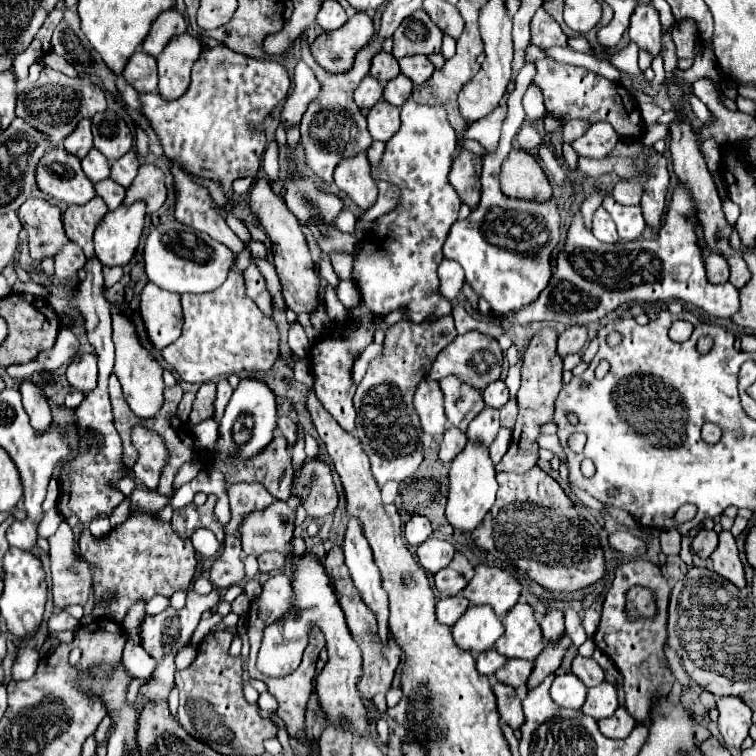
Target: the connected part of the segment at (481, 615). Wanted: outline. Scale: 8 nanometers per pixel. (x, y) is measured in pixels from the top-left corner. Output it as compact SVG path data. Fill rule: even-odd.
M469 606L453 626L453 638L459 648L465 648L473 654L493 648L501 634L503 624L489 606Z

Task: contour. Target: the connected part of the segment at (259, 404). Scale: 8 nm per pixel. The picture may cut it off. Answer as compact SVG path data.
M241 378L219 424L217 460L233 456L247 460L249 456L257 456L257 452L263 452L265 446L269 446L269 442L273 440L275 428L277 428L277 404L273 392L255 378Z

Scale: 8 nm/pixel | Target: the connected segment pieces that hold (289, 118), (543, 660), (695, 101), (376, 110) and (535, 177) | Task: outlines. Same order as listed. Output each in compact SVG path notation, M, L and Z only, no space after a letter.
M299 60L299 64L295 66L293 82L295 82L295 86L293 86L291 94L287 96L287 102L281 112L281 126L285 130L299 124L305 108L309 106L311 100L317 98L317 92L321 90L319 80L313 76L313 70L303 60Z
M563 636L557 644L549 642L549 644L545 646L545 650L541 652L541 656L537 656L533 674L531 674L531 678L529 678L527 684L529 684L529 686L537 686L539 682L543 682L545 676L553 674L553 672L559 668L561 660L563 660L563 656L565 656L565 652L567 652L567 648L569 648L569 644L571 644L569 636Z
M693 92L687 96L687 102L689 102L689 106L691 106L693 114L695 114L701 122L705 122L705 120L709 118L709 110L707 110L707 106L705 106L697 96L693 96Z
M379 100L367 114L367 122L369 122L369 132L373 136L373 140L381 140L387 142L393 132L399 130L399 108L389 104L387 100Z
M515 148L501 166L501 190L505 196L525 200L545 200L551 196L551 184L537 158Z

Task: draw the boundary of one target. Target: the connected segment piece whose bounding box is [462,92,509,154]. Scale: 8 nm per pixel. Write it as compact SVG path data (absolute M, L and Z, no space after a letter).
M505 92L503 100L497 108L489 115L472 124L462 136L463 140L471 139L478 141L487 151L492 154L496 151L500 137L501 127L505 116L507 116L507 96Z

